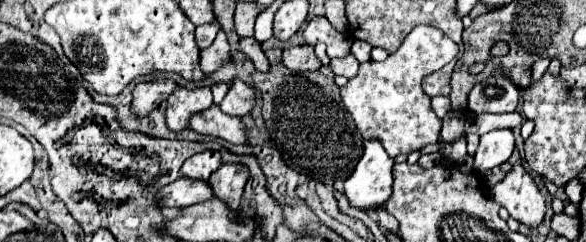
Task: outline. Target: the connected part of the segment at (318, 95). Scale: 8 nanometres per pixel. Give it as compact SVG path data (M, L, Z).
M266 51L270 59L270 71L252 75L254 85L262 91L262 115L282 159L294 171L306 171L314 181L334 185L336 181L346 181L364 151L364 139L344 109L340 99L340 89L334 83L334 73L328 65L314 73L288 73L282 63L282 51Z

